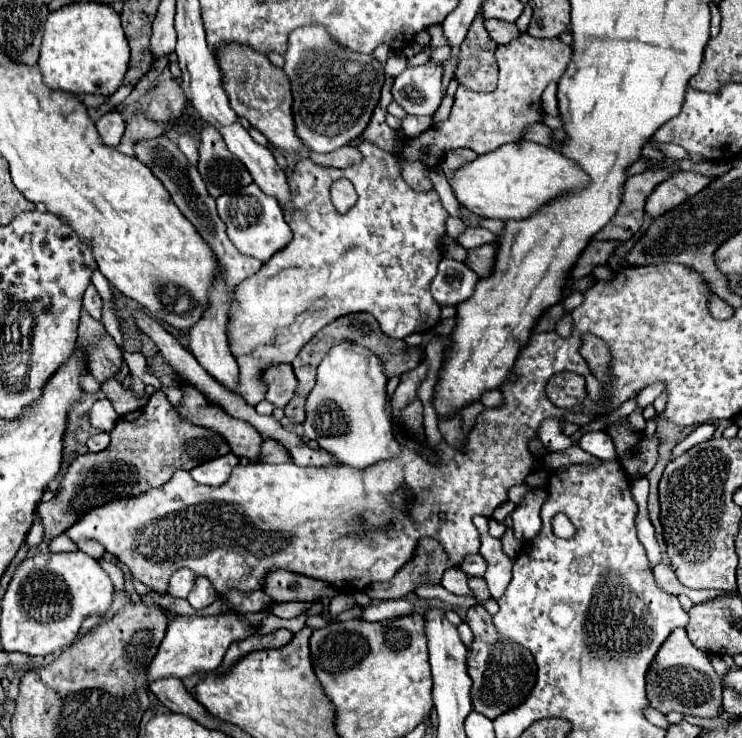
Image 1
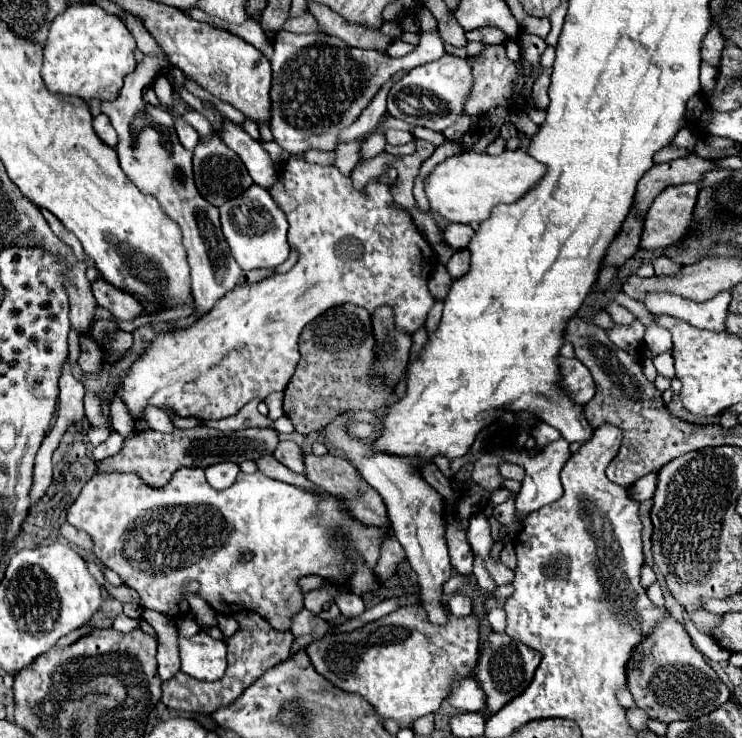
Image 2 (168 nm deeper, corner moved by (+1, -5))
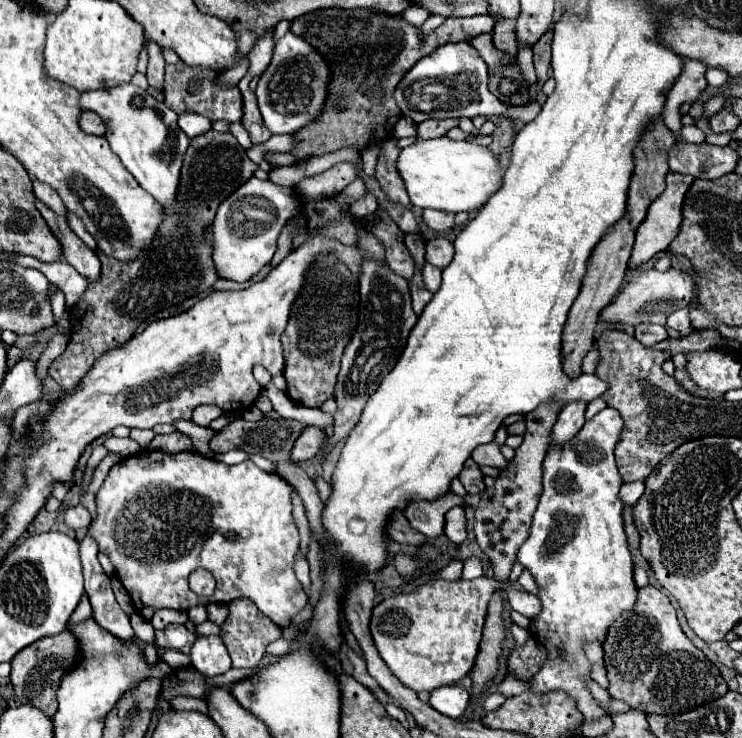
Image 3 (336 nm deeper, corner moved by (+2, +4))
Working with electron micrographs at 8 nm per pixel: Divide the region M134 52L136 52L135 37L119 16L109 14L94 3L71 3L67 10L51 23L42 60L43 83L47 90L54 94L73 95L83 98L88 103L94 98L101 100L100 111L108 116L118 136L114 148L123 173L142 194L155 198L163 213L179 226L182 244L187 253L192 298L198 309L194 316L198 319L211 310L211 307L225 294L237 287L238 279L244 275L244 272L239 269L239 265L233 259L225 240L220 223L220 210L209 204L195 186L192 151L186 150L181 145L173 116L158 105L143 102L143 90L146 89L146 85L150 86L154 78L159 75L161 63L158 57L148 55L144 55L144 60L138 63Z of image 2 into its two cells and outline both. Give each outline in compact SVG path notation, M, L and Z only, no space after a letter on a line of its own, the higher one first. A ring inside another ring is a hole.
M71 3L67 10L51 23L42 60L43 83L51 93L73 95L83 98L88 103L94 98L101 101L116 100L124 84L124 78L132 74L138 64L134 52L135 37L119 16L109 14L94 3Z
M144 55L144 60L136 65L135 71L124 78L119 97L112 101L101 101L100 111L108 116L117 133L118 141L114 148L123 173L142 194L155 198L163 213L179 226L187 253L192 298L198 309L194 316L198 319L237 287L238 279L244 272L233 259L225 240L220 210L209 204L195 186L192 151L181 145L173 116L158 105L143 102L143 90L159 75L160 65L158 57Z

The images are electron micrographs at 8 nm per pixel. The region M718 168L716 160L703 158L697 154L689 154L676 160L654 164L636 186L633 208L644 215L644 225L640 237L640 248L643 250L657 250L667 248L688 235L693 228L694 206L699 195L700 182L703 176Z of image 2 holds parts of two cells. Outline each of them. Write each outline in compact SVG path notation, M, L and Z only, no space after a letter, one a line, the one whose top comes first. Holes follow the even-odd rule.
M694 153L664 162L664 164L654 164L641 177L636 186L633 208L636 208L645 216L655 197L664 188L688 183L700 185L701 180L704 178L703 176L717 168L718 163L716 160L703 158Z
M695 183L678 184L664 188L655 197L651 207L647 209L644 217L644 225L640 237L640 248L643 250L657 250L667 248L688 235L690 228L693 228L694 206L697 203L700 185Z

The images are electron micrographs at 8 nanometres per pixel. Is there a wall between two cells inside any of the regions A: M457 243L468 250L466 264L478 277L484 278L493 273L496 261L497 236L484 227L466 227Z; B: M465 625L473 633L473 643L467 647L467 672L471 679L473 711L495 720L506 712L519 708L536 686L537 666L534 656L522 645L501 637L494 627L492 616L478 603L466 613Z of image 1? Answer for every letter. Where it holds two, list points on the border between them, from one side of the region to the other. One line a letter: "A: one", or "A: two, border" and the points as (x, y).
A: two, border (496, 242), (482, 244), (468, 250)
B: one

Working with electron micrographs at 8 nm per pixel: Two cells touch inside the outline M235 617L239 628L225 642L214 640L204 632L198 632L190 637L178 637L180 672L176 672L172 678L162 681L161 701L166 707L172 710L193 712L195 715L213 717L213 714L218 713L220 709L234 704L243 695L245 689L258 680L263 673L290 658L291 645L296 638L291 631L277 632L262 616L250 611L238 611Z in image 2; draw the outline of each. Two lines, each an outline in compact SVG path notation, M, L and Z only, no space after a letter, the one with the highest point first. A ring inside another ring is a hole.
M238 611L235 614L239 628L226 643L228 648L228 665L219 680L207 682L197 680L184 672L176 672L172 678L162 681L161 701L172 710L193 712L195 715L213 717L220 709L234 704L243 695L248 686L258 680L267 670L290 658L291 645L295 635L291 631L277 632L257 613Z
M198 632L194 636L178 637L180 671L207 682L225 675L228 665L228 648L224 641Z

